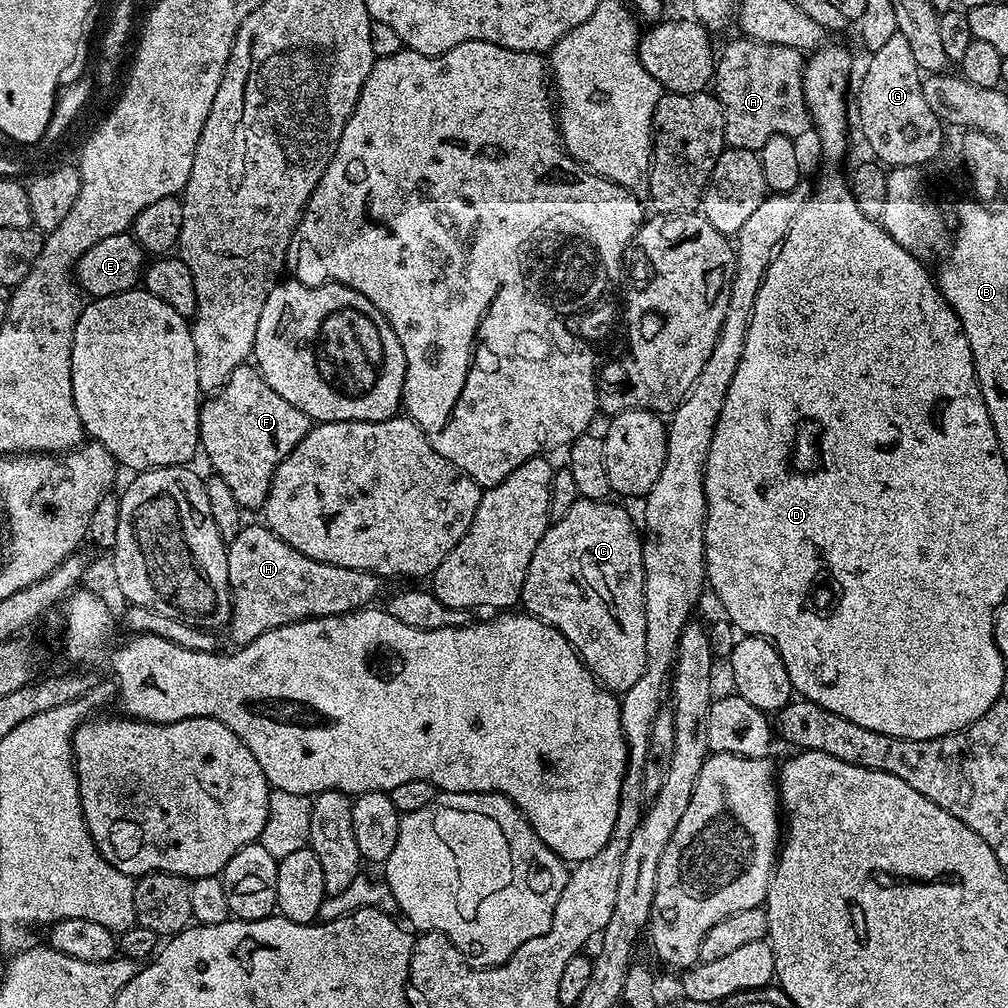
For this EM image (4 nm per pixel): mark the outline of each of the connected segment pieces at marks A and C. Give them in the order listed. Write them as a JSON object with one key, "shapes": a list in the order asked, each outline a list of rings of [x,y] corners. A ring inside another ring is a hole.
{"shapes":[[[[737,39],[720,48],[715,57],[714,95],[722,106],[725,145],[759,153],[760,148],[766,146],[766,138],[800,138],[810,128],[804,101],[806,60],[802,52],[790,46]]],[[[576,500],[566,518],[549,523],[526,570],[520,604],[523,611],[546,622],[568,639],[596,679],[613,694],[622,694],[646,670],[646,602],[644,601],[644,546],[638,524],[624,508],[607,500]]]]}

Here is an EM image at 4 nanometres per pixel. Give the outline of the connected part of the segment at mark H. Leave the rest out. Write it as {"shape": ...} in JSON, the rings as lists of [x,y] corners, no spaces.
{"shape":[[[260,522],[245,523],[227,545],[232,619],[226,625],[226,633],[236,646],[254,642],[270,630],[297,624],[299,620],[343,616],[345,612],[367,608],[380,592],[382,580],[375,572],[318,562],[282,542]]]}

